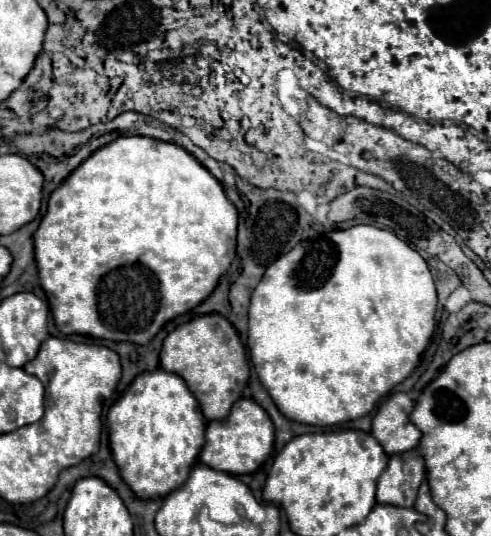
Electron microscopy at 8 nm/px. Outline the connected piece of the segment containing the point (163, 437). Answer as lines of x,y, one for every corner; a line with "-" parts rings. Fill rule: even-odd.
164,369
138,375
120,401
110,407
108,425
110,451
120,477
140,499
164,497
184,485
204,445
206,431
206,419
184,379

